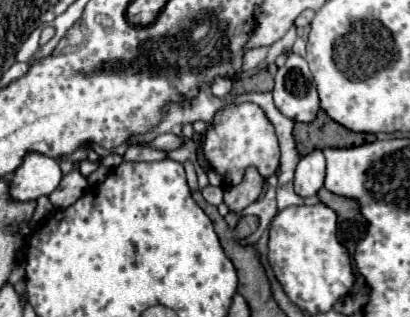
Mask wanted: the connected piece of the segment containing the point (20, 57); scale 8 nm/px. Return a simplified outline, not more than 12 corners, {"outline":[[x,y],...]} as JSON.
{"outline":[[40,29],[20,47],[16,61],[34,59],[38,51]]}

